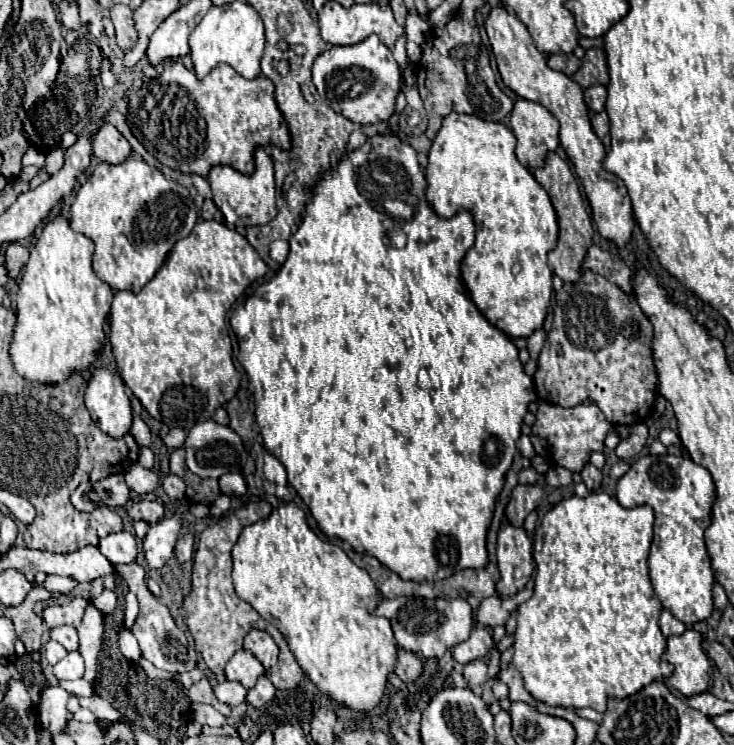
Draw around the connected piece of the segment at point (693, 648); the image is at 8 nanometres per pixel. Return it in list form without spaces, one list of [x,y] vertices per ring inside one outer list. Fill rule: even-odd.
[[[686,629],[682,635],[668,637],[666,659],[674,665],[670,685],[684,697],[704,693],[708,689],[710,661],[702,649],[702,635]]]

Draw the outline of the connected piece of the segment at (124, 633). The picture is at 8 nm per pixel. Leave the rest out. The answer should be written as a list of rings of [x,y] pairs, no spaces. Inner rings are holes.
[[[126,627],[120,629],[120,633],[118,633],[118,647],[120,647],[122,655],[124,655],[128,661],[138,661],[138,659],[140,659],[140,649],[138,649],[136,637],[132,635],[130,629],[126,629]]]

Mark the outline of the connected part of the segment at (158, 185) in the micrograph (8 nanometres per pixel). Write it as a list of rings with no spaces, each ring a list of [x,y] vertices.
[[[130,157],[118,165],[110,163],[96,165],[94,173],[86,179],[86,183],[82,183],[82,187],[76,193],[76,201],[72,203],[70,213],[70,227],[94,241],[96,251],[92,263],[96,275],[102,281],[106,281],[114,291],[126,289],[138,293],[156,275],[166,255],[172,251],[174,243],[192,231],[196,219],[198,219],[196,205],[186,187],[182,187],[172,179],[166,179],[156,167],[146,165],[142,159]]]

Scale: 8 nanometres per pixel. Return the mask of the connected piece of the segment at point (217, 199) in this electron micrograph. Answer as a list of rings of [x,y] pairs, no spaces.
[[[258,147],[256,169],[252,175],[242,175],[232,167],[212,167],[208,173],[208,183],[212,187],[212,199],[216,207],[222,211],[228,225],[266,225],[276,217],[276,187],[274,187],[274,167],[272,159],[264,147]]]

